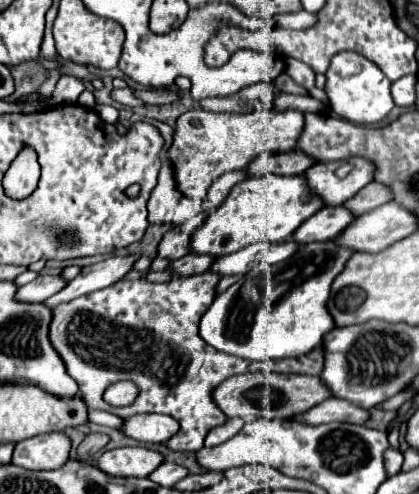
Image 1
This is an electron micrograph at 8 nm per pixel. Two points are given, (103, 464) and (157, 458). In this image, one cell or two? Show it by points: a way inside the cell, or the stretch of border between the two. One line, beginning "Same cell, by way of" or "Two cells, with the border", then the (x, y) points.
Same cell, by way of (147, 466)

